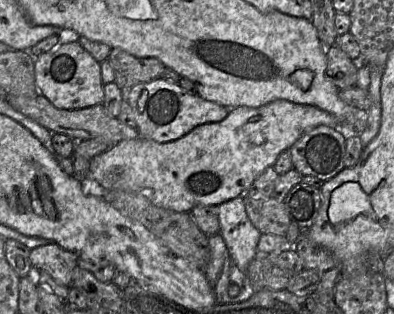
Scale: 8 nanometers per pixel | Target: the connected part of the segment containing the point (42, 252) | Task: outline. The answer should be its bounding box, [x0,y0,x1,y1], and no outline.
[30,243,78,287]

